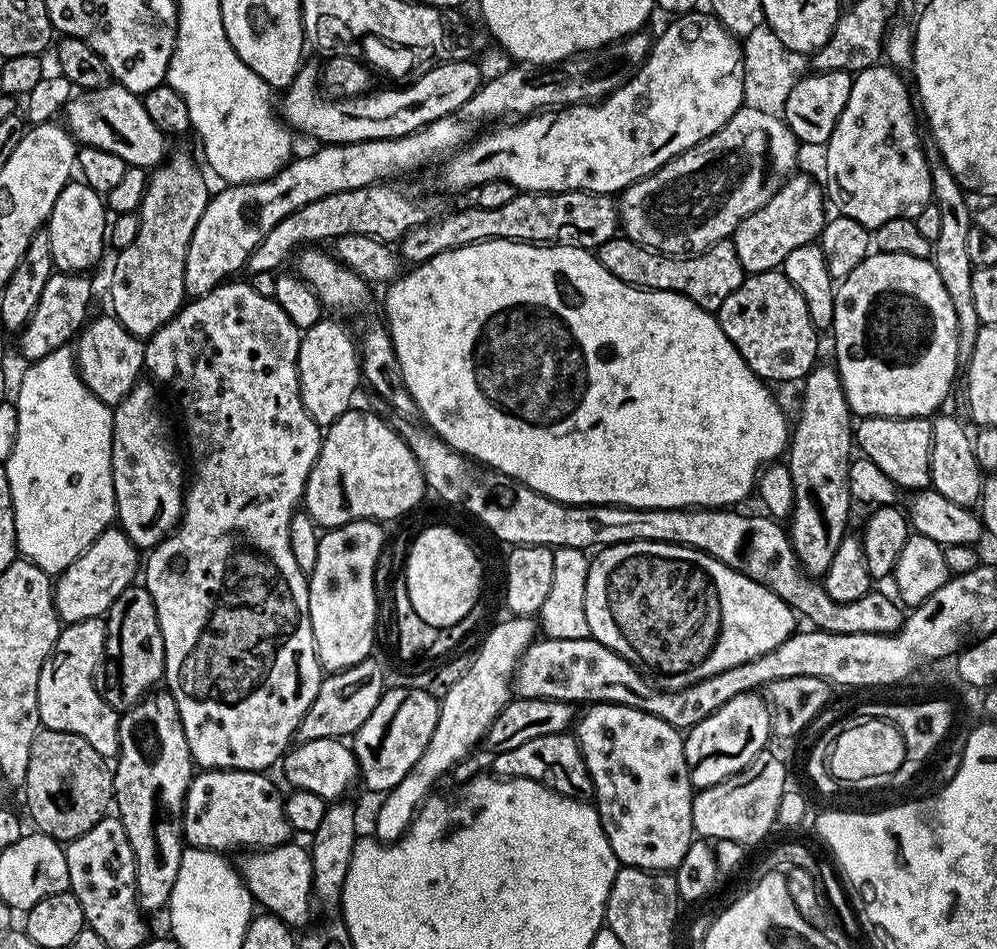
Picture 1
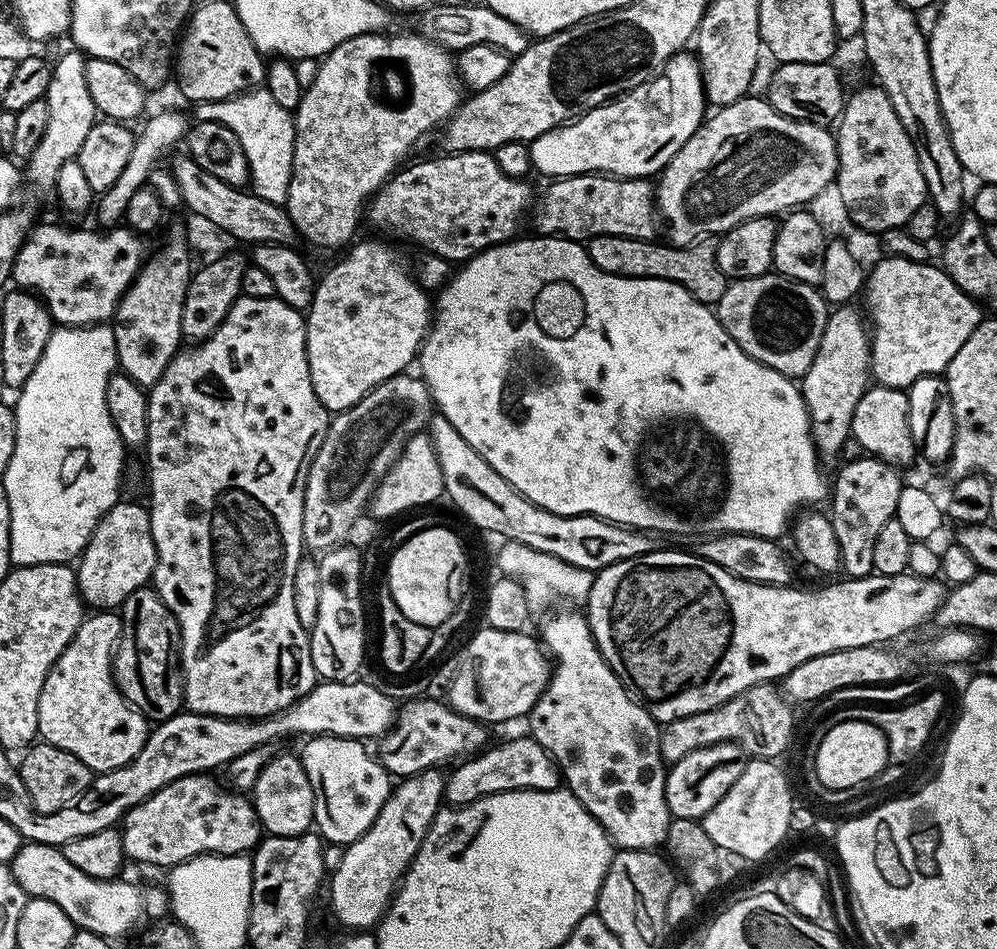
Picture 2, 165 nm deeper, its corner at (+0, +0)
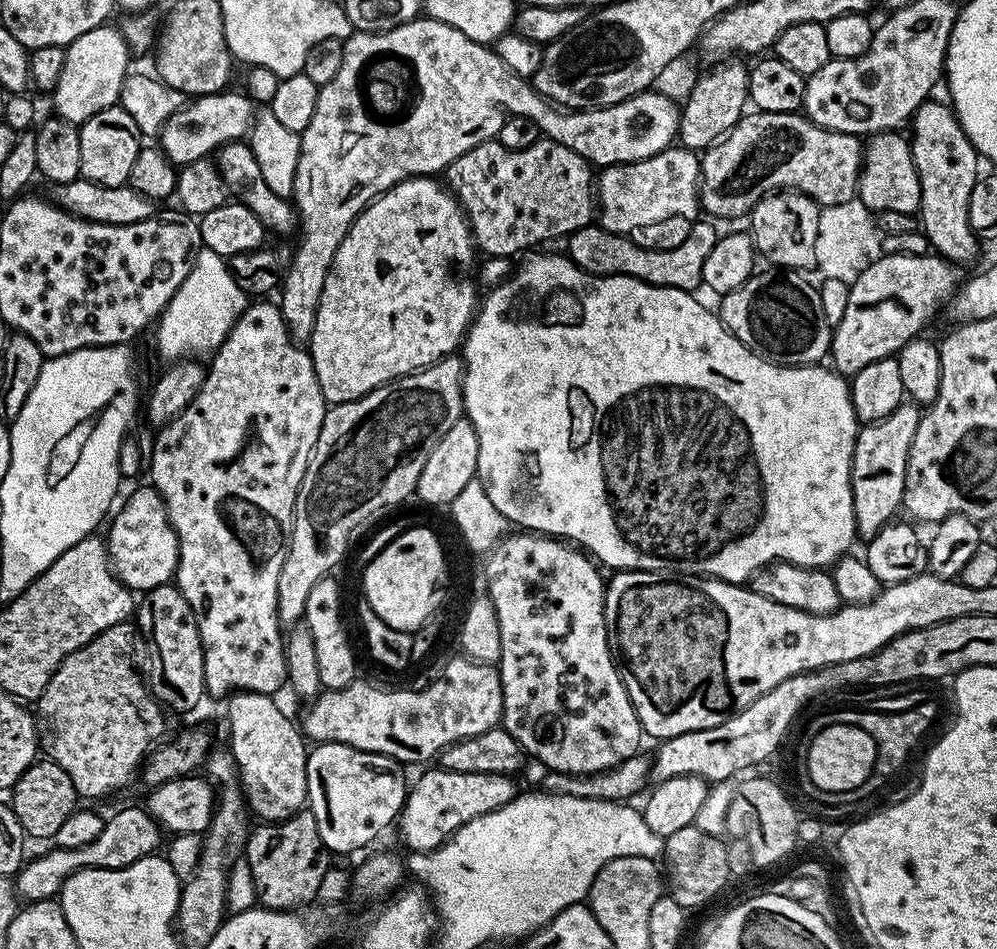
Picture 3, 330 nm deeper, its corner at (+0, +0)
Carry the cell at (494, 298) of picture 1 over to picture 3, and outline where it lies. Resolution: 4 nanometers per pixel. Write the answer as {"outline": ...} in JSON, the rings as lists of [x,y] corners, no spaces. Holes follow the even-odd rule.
{"outline":[[[560,254],[560,256],[532,256],[532,257],[531,257],[531,256],[532,256],[532,255],[529,255],[529,256],[528,256],[528,257],[527,257],[527,259],[528,259],[528,258],[529,258],[529,260],[528,260],[528,261],[526,261],[526,262],[525,262],[525,264],[524,264],[524,265],[522,265],[522,266],[521,266],[521,268],[520,268],[520,269],[518,269],[518,267],[517,267],[517,268],[516,268],[516,269],[515,269],[515,271],[513,271],[513,272],[512,272],[512,273],[511,273],[511,275],[510,275],[510,276],[509,276],[509,277],[508,277],[508,279],[506,279],[506,280],[504,280],[504,281],[502,281],[502,283],[501,283],[501,284],[499,284],[499,285],[497,285],[497,286],[496,286],[496,287],[493,287],[493,288],[492,288],[492,289],[491,289],[491,291],[489,291],[489,292],[488,292],[488,293],[487,293],[487,294],[489,294],[489,296],[488,296],[488,297],[486,297],[486,298],[485,298],[485,300],[484,300],[484,297],[483,297],[483,300],[482,300],[482,303],[481,303],[481,304],[480,304],[480,305],[479,305],[479,308],[478,308],[478,311],[477,311],[477,312],[476,312],[476,313],[475,313],[475,316],[474,316],[474,319],[473,319],[473,321],[472,321],[472,323],[471,323],[471,324],[469,324],[469,326],[468,326],[468,331],[467,331],[467,333],[466,333],[466,335],[465,335],[465,337],[464,337],[464,339],[463,339],[463,341],[462,341],[462,387],[463,387],[463,390],[464,390],[464,410],[463,410],[463,415],[464,415],[464,416],[465,416],[465,417],[466,417],[466,419],[467,419],[467,420],[469,420],[469,421],[470,421],[470,423],[471,423],[471,424],[472,424],[472,425],[473,425],[473,426],[474,426],[474,430],[475,430],[475,431],[476,431],[476,433],[477,433],[477,434],[478,434],[478,442],[479,442],[479,443],[480,443],[480,449],[479,449],[479,450],[478,450],[478,466],[477,466],[477,467],[476,467],[476,475],[477,475],[477,477],[478,477],[478,479],[479,479],[479,481],[480,481],[480,483],[481,483],[481,484],[483,484],[483,485],[484,485],[484,489],[485,489],[485,490],[486,490],[486,494],[487,494],[487,495],[488,495],[488,497],[489,497],[489,498],[490,498],[490,502],[494,502],[494,510],[498,510],[498,511],[499,511],[499,512],[500,512],[500,513],[502,513],[502,515],[503,515],[503,516],[505,516],[505,518],[507,518],[507,520],[508,520],[508,523],[509,523],[509,525],[512,525],[512,526],[515,526],[515,527],[516,527],[516,524],[517,524],[517,526],[518,526],[518,527],[520,527],[520,528],[517,528],[517,529],[520,529],[520,530],[527,530],[527,531],[528,531],[528,532],[529,532],[529,533],[532,533],[532,534],[543,534],[543,535],[545,535],[545,536],[547,536],[547,537],[549,537],[549,538],[563,538],[563,539],[564,539],[564,540],[565,540],[565,541],[568,541],[568,542],[571,542],[571,543],[572,543],[572,544],[573,544],[573,545],[576,545],[576,546],[579,546],[579,547],[580,547],[580,548],[581,548],[581,549],[584,549],[584,550],[587,550],[587,551],[588,551],[588,552],[589,552],[589,553],[591,553],[591,555],[592,555],[592,556],[593,556],[593,557],[595,557],[595,559],[596,559],[596,560],[597,560],[597,561],[599,561],[599,563],[600,563],[600,564],[601,564],[601,565],[603,565],[603,567],[604,567],[604,568],[605,568],[605,569],[607,569],[607,568],[606,568],[606,567],[608,567],[608,568],[612,568],[612,569],[611,569],[611,570],[631,570],[631,571],[634,571],[634,572],[659,572],[659,573],[661,573],[661,574],[687,574],[687,575],[688,575],[688,576],[703,576],[703,577],[705,577],[705,578],[711,578],[711,579],[714,579],[714,580],[724,580],[724,581],[725,581],[725,582],[727,582],[727,584],[738,584],[738,585],[743,585],[743,584],[744,584],[744,583],[745,583],[745,582],[748,582],[748,581],[751,581],[751,579],[752,579],[752,577],[753,577],[753,576],[755,576],[755,575],[756,575],[756,573],[757,573],[757,572],[759,572],[759,571],[760,571],[760,569],[761,569],[761,568],[763,568],[763,567],[765,567],[765,566],[767,566],[767,565],[769,565],[769,564],[771,564],[771,563],[773,563],[773,561],[776,561],[776,562],[787,562],[787,563],[790,563],[790,564],[797,564],[797,565],[798,565],[798,566],[806,566],[806,567],[807,567],[807,568],[822,568],[822,569],[827,569],[827,568],[828,568],[828,567],[829,567],[829,566],[831,566],[831,565],[833,565],[833,564],[835,564],[835,563],[836,563],[836,561],[837,561],[837,560],[839,560],[839,559],[840,559],[840,557],[841,557],[841,556],[843,556],[843,555],[845,555],[845,553],[847,553],[847,552],[848,552],[848,551],[849,551],[849,549],[851,549],[851,548],[848,548],[848,547],[850,547],[850,546],[851,546],[851,544],[852,544],[852,540],[853,540],[853,541],[855,541],[855,540],[856,540],[856,539],[857,539],[857,534],[856,534],[856,519],[855,519],[855,518],[854,518],[854,502],[853,502],[853,501],[852,501],[852,459],[853,459],[853,458],[854,458],[854,446],[855,446],[855,445],[856,445],[856,434],[857,434],[857,431],[858,431],[858,421],[857,421],[857,418],[856,418],[856,411],[855,411],[855,410],[854,410],[854,406],[853,406],[853,405],[852,405],[852,393],[851,393],[851,391],[850,391],[850,384],[849,384],[849,381],[848,381],[848,380],[847,380],[847,379],[845,379],[845,377],[843,377],[843,376],[841,376],[841,375],[840,375],[840,373],[839,373],[839,372],[837,372],[837,371],[835,371],[835,370],[833,370],[833,369],[832,369],[832,368],[831,368],[831,367],[828,367],[828,366],[817,366],[817,365],[814,365],[814,364],[805,364],[805,365],[803,365],[803,366],[785,366],[785,365],[783,365],[783,364],[771,364],[771,363],[770,363],[770,362],[769,362],[769,361],[768,361],[768,360],[763,360],[763,359],[762,359],[762,358],[761,358],[761,356],[759,356],[759,355],[758,355],[758,353],[757,353],[757,352],[751,352],[751,350],[750,350],[750,349],[748,349],[748,348],[747,348],[747,347],[746,347],[746,345],[744,345],[744,344],[743,344],[743,343],[742,343],[742,342],[738,342],[738,338],[734,338],[734,334],[730,334],[730,333],[729,333],[729,332],[728,332],[728,329],[727,329],[727,328],[725,328],[725,327],[724,327],[724,324],[723,324],[723,323],[722,323],[722,322],[721,322],[721,321],[720,321],[720,317],[719,317],[719,315],[717,315],[717,313],[716,313],[716,312],[715,312],[715,311],[713,311],[713,309],[712,309],[712,312],[711,312],[711,310],[710,310],[710,309],[708,309],[708,308],[703,308],[703,306],[702,306],[702,305],[700,305],[700,304],[699,304],[699,302],[698,302],[698,301],[696,301],[696,300],[695,300],[695,299],[696,299],[696,298],[697,298],[697,297],[696,297],[696,296],[695,296],[695,295],[693,295],[693,293],[691,293],[691,292],[683,292],[683,291],[682,291],[682,290],[678,290],[678,289],[677,289],[677,288],[663,288],[663,287],[662,287],[662,286],[654,286],[654,285],[653,285],[653,284],[647,284],[647,283],[646,283],[646,282],[642,282],[642,281],[641,281],[641,280],[635,280],[635,279],[634,279],[634,278],[630,278],[630,277],[629,277],[629,276],[595,276],[595,275],[594,275],[594,274],[590,274],[590,273],[589,273],[589,272],[587,272],[587,271],[586,271],[586,270],[582,270],[582,269],[581,269],[581,268],[580,268],[580,267],[578,267],[578,265],[576,265],[576,263],[575,263],[575,262],[574,262],[574,261],[572,261],[572,260],[569,260],[569,259],[568,259],[568,257],[567,257],[567,255],[564,255],[564,254]]]}

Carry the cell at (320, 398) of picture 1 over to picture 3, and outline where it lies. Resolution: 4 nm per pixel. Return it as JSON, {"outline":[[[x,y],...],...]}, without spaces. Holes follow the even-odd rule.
{"outline":[[[426,176],[403,180],[401,184],[395,184],[390,191],[376,197],[352,223],[346,238],[342,238],[342,246],[338,246],[338,250],[334,254],[334,262],[330,262],[326,274],[326,286],[322,286],[322,298],[310,341],[310,355],[316,381],[329,405],[362,398],[366,393],[372,392],[384,384],[389,384],[400,376],[409,376],[412,372],[418,372],[421,368],[428,368],[431,364],[438,363],[444,356],[453,355],[461,347],[468,326],[472,323],[474,313],[478,308],[478,296],[476,300],[478,288],[472,281],[474,276],[474,260],[472,264],[474,241],[472,229],[468,227],[467,219],[456,197],[447,187],[441,186],[439,188],[434,181],[435,179]]]}

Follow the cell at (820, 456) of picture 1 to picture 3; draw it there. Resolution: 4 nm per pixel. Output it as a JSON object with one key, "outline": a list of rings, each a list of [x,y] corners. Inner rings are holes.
{"outline":[[[884,254],[880,260],[867,266],[850,285],[846,312],[834,327],[831,367],[841,376],[851,378],[858,374],[858,370],[870,366],[870,362],[878,362],[887,356],[895,357],[906,342],[917,339],[923,333],[920,331],[935,314],[936,307],[953,295],[957,287],[955,270],[949,261],[936,254]]]}

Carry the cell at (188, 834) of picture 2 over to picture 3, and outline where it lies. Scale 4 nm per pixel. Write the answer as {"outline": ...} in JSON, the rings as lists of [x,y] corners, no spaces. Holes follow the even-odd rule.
{"outline":[[[143,807],[124,808],[121,812],[110,815],[104,821],[102,834],[90,846],[85,848],[57,848],[40,856],[37,860],[29,859],[16,873],[14,883],[16,895],[21,901],[50,900],[59,893],[60,888],[80,868],[125,868],[142,858],[153,855],[160,844],[162,829],[156,819]]]}

